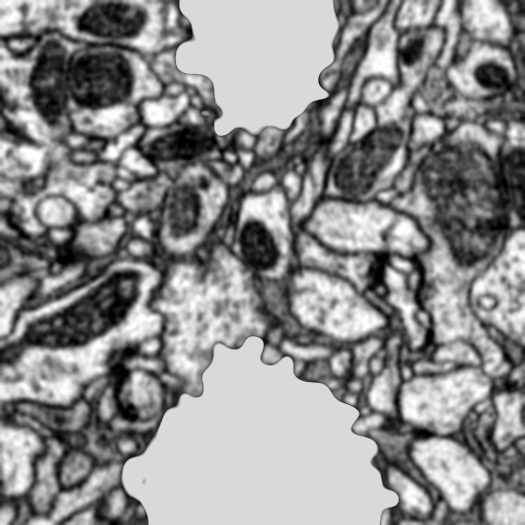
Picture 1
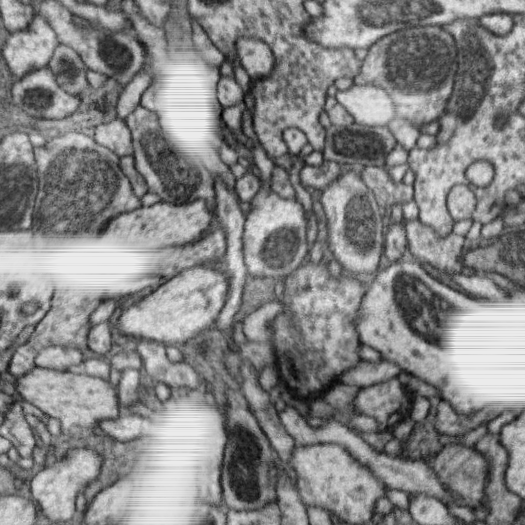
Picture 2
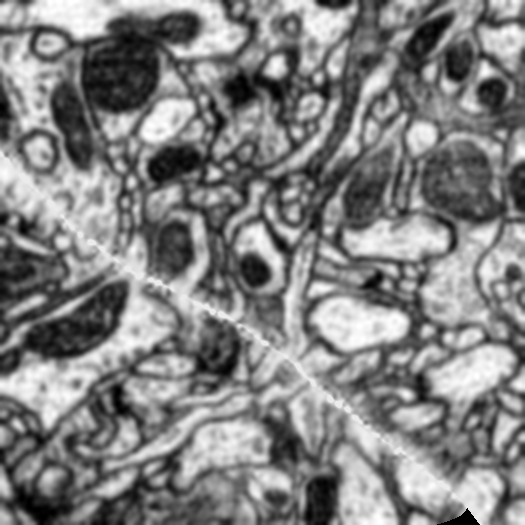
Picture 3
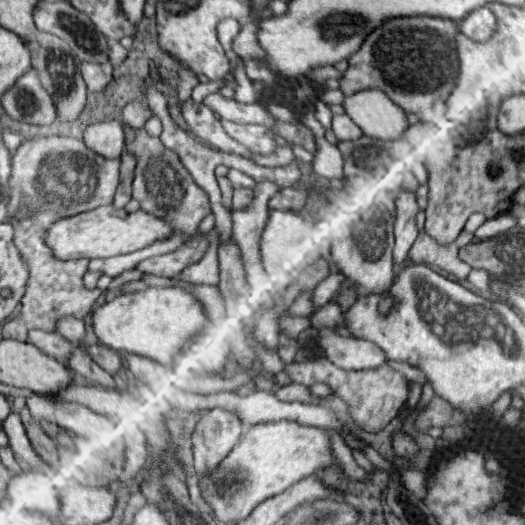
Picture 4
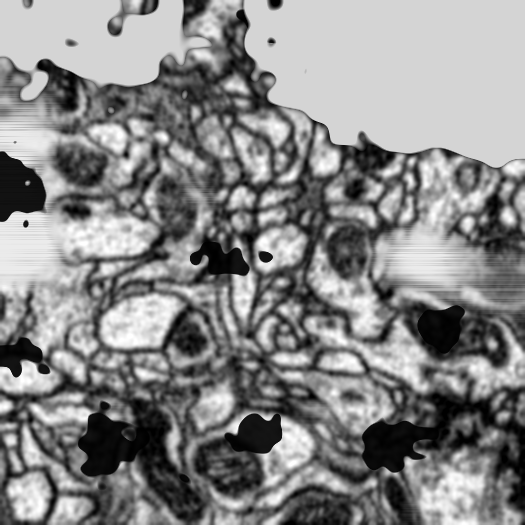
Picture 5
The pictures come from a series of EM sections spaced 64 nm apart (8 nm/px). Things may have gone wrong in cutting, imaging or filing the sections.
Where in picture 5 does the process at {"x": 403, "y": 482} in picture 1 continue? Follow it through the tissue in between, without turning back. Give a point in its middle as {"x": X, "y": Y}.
{"x": 68, "y": 509}

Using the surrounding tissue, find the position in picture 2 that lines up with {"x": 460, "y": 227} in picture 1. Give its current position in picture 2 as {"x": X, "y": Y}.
{"x": 78, "y": 230}

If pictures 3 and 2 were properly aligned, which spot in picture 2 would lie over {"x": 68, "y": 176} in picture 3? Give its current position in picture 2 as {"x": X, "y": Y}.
{"x": 472, "y": 144}

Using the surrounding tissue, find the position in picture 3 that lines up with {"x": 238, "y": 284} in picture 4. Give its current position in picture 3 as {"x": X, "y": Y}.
{"x": 292, "y": 295}

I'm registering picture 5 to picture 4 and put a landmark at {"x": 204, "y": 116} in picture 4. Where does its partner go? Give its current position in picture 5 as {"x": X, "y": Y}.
{"x": 214, "y": 128}

